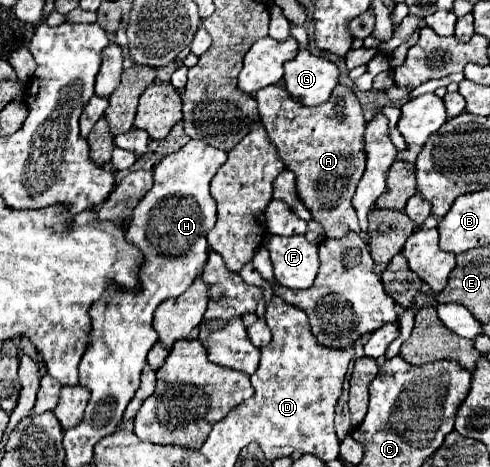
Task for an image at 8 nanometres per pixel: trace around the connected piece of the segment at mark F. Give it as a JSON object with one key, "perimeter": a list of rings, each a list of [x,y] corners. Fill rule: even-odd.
{"perimeter":[[[271,236],[265,248],[273,262],[275,280],[287,288],[309,288],[315,280],[317,246],[305,236]]]}

